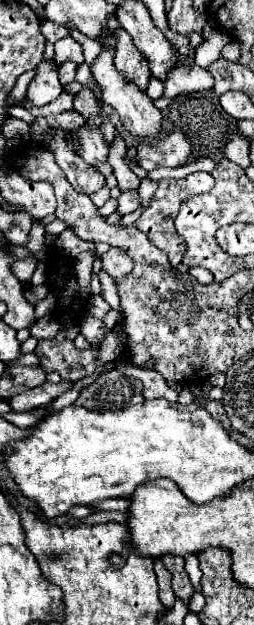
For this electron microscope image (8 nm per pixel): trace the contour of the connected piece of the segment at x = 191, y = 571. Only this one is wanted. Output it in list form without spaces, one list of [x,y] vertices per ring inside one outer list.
[[[191,554],[191,556],[187,556],[185,560],[187,560],[187,574],[189,574],[189,580],[191,580],[195,592],[201,592],[201,584],[199,584],[201,570],[199,570],[199,566],[197,566],[197,556]]]

